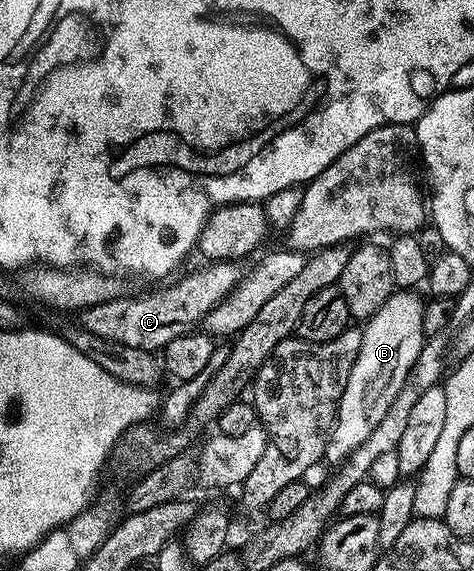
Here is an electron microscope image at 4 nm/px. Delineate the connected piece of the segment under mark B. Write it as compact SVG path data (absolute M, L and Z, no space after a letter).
M396 290L362 326L359 355L351 367L347 388L337 406L337 420L325 446L325 459L340 461L357 449L379 425L403 387L427 336L423 333L424 300L414 290Z

